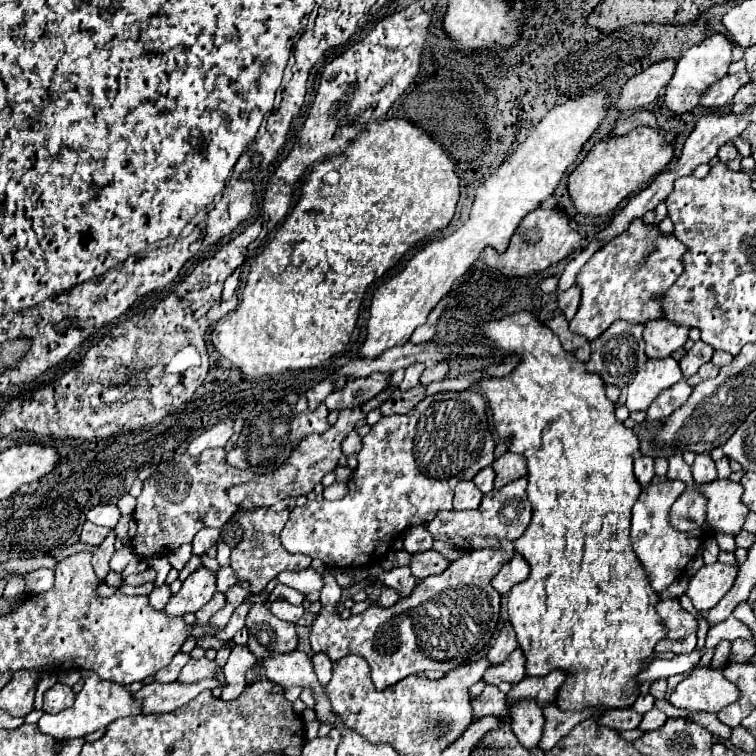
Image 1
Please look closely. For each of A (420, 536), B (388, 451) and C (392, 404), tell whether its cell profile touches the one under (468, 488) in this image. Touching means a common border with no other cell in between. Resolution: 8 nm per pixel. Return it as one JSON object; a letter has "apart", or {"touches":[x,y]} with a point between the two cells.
{"A":"apart","B":{"touches":[455,487]},"C":"apart"}

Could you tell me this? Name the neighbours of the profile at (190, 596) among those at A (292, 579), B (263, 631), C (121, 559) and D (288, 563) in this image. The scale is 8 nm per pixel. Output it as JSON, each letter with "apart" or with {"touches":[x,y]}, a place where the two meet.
{"A":"apart","B":"apart","C":"apart","D":"apart"}

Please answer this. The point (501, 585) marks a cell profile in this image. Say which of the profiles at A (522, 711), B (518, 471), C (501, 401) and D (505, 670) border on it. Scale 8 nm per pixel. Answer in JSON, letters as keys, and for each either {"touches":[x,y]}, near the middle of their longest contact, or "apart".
{"A":"apart","B":"apart","C":{"touches":[528,571]},"D":"apart"}

